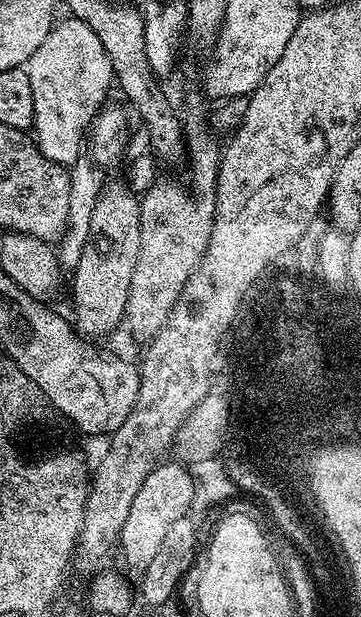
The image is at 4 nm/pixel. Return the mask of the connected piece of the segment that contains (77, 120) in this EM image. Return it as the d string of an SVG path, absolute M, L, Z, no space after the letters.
M65 17L57 22L52 31L34 49L26 64L26 70L30 77L30 89L34 93L34 121L32 127L34 142L39 151L46 156L50 162L61 165L71 165L80 155L84 143L85 132L91 125L92 119L105 106L104 98L108 90L113 90L114 76L112 74L112 62L106 57L106 49L102 49L102 41L94 34L94 29L86 25L80 19Z

